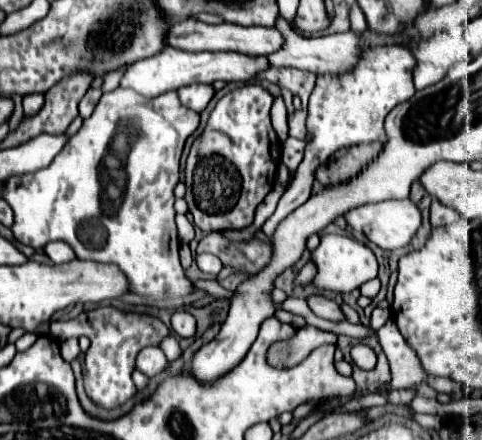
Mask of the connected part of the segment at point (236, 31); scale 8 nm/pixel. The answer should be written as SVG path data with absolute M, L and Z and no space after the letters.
M185 19L179 23L171 23L165 31L165 41L169 47L183 51L237 51L245 55L269 55L275 53L283 45L283 37L277 29L267 27L241 27L231 23L207 25L199 19Z

